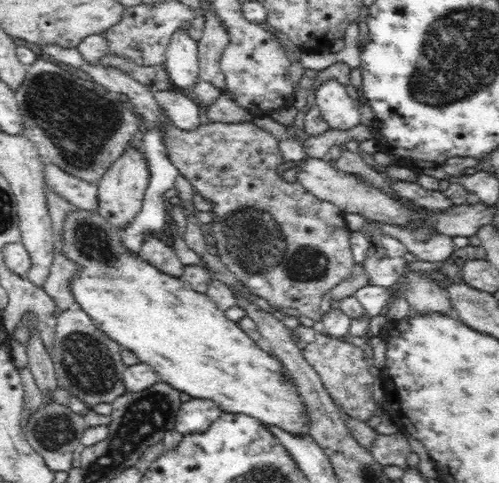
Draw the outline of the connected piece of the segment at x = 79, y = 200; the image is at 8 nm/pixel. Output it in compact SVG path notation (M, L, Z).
M54 164L44 168L46 184L74 207L86 211L98 210L97 185L80 180Z

